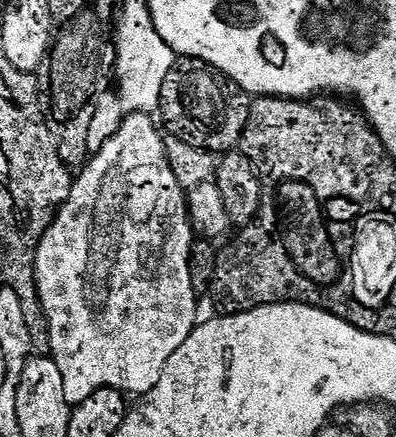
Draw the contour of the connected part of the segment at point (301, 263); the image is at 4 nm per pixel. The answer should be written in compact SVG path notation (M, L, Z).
M287 180L280 186L283 186L279 190L279 206L283 209L281 241L300 274L306 275L310 282L316 282L321 287L330 286L339 278L341 263L331 242L330 232L327 231L324 205L315 194L315 189L305 182Z

